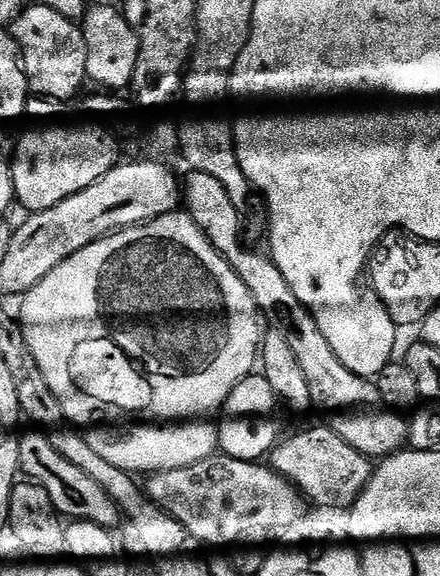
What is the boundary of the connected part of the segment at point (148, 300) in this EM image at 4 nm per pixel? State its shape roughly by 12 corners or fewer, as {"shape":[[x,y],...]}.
{"shape":[[179,210],[24,293],[67,421],[131,474],[215,455],[260,360]]}

